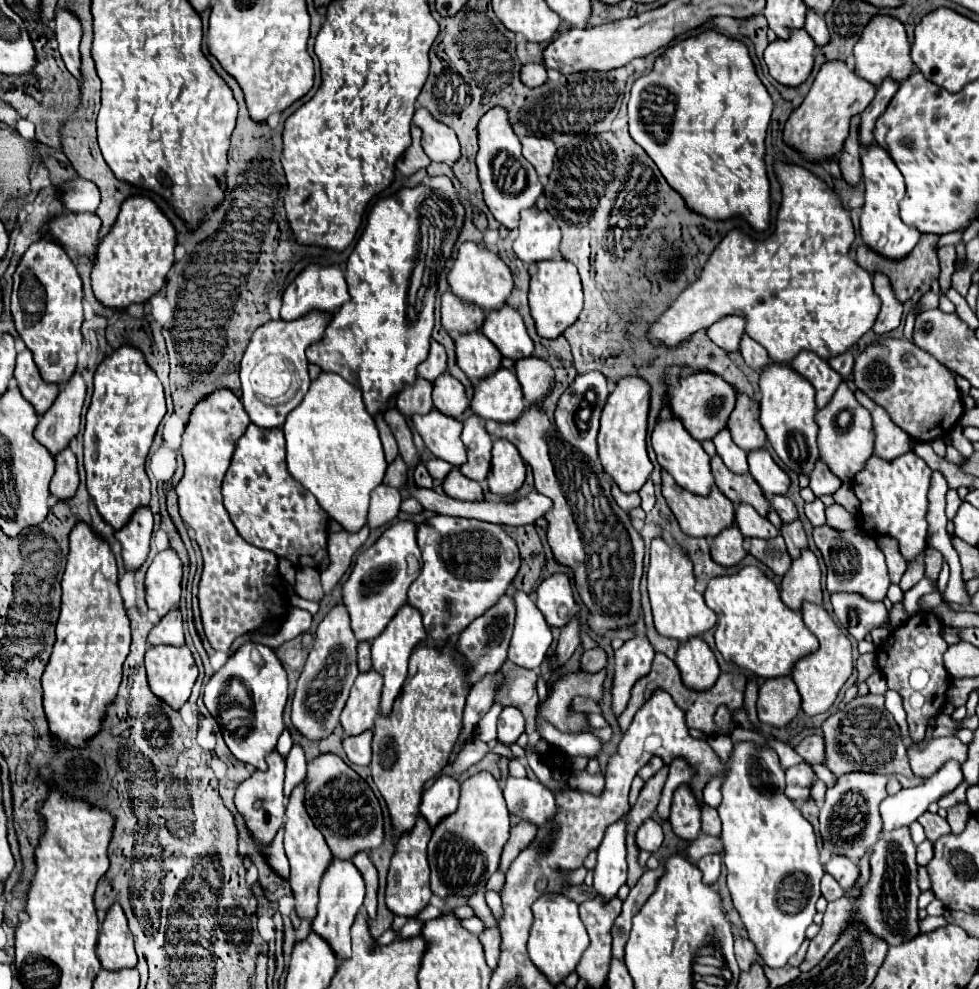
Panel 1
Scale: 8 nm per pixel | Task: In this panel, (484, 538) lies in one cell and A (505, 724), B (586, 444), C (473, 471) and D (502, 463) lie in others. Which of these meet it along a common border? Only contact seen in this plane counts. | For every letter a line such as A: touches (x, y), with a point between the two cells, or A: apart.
A: apart
B: apart
C: apart
D: apart

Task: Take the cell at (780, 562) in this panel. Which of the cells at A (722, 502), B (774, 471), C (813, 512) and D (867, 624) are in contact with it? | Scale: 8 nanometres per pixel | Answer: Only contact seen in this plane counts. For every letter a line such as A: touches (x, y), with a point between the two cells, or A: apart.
A: apart
B: apart
C: apart
D: apart

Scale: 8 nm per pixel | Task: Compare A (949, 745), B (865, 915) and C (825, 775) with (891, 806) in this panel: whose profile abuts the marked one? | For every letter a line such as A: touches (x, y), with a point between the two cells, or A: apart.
A: touches (943, 764)
B: touches (894, 829)
C: apart

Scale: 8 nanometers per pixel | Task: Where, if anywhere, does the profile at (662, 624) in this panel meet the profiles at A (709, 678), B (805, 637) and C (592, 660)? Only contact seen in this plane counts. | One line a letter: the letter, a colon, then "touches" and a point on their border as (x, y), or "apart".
A: touches (690, 636)
B: touches (711, 609)
C: apart

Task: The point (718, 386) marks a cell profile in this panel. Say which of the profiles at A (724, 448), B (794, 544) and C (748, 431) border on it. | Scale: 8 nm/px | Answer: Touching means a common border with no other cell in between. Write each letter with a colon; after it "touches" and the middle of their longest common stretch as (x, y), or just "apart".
A: touches (718, 432)
B: apart
C: touches (732, 410)

